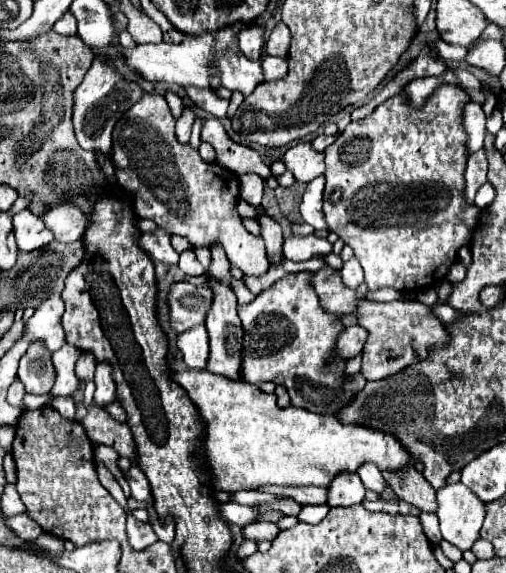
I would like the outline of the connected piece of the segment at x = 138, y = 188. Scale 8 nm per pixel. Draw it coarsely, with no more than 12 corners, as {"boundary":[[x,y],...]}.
{"boundary":[[164,95],[112,133],[118,185],[198,249],[270,269],[242,227],[238,179],[180,145]]}

